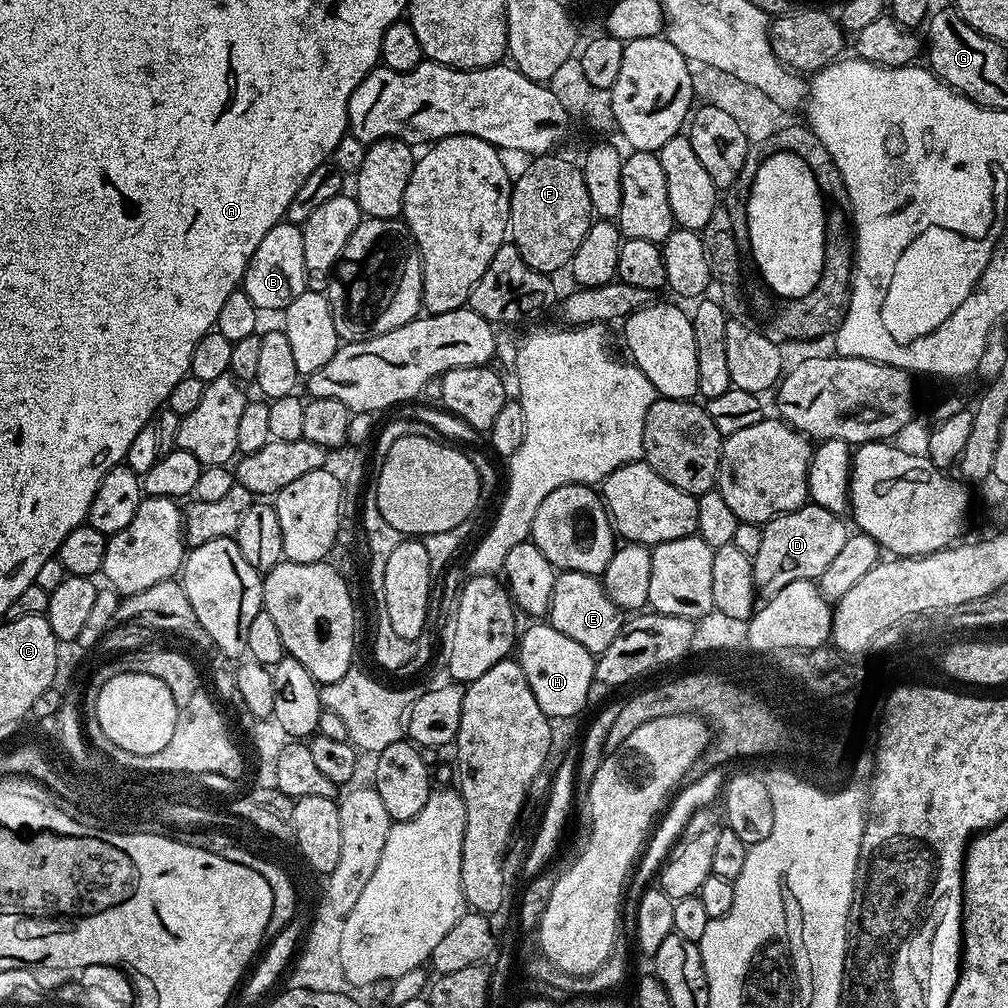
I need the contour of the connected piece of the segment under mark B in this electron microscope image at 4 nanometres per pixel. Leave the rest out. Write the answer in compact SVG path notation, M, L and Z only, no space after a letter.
M281 222L275 224L258 242L258 250L250 258L244 271L242 291L248 295L254 306L265 312L279 313L288 308L298 294L302 294L309 287L310 274L306 270L306 258L302 251L302 227L298 224Z

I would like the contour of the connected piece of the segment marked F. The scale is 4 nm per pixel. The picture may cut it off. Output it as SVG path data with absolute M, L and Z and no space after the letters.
M537 155L526 172L515 177L508 215L511 243L515 244L518 254L522 254L526 266L545 274L556 274L559 268L567 269L571 265L574 250L578 250L582 238L586 238L586 230L590 230L594 219L583 171L577 165L575 168L570 161L556 155Z

